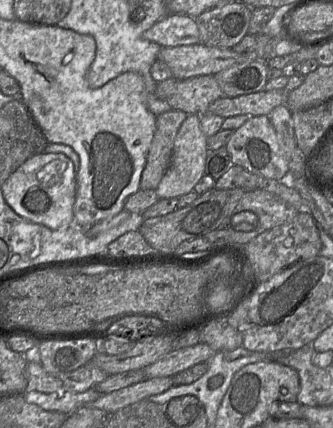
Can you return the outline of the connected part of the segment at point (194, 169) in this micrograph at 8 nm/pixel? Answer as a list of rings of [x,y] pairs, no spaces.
[[[188,114],[175,137],[170,166],[155,189],[159,199],[179,198],[193,191],[194,186],[205,174],[208,151],[207,137],[200,127],[200,115]]]

